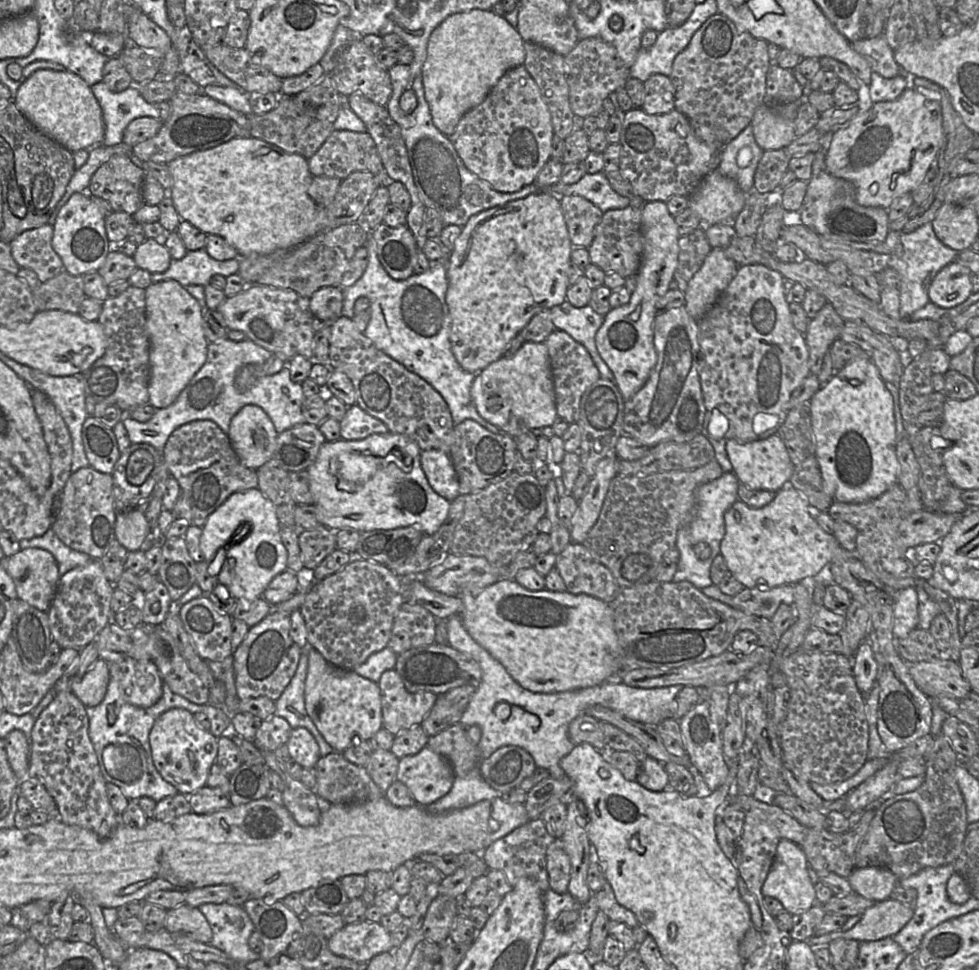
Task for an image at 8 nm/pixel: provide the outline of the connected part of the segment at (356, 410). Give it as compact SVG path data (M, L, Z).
M357 404L348 406L339 424L340 437L344 440L361 440L371 434L385 434L389 431L381 420L369 415Z

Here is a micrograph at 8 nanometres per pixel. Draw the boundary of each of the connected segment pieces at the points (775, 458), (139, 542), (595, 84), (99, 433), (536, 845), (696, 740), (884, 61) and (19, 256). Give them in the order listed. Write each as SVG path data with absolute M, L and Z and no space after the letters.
M778 434L751 442L728 439L726 441L726 452L732 464L732 473L737 477L739 484L744 484L752 490L778 492L785 482L790 480L795 467Z
M136 508L117 514L114 528L115 539L128 551L141 549L151 532L144 513Z
M597 37L579 40L566 55L565 79L569 87L570 107L578 119L597 114L603 108L603 101L612 92L625 86L630 78L629 70L616 48Z
M88 416L82 426L82 442L89 466L111 475L121 455L113 430Z
M539 818L529 821L496 840L480 854L489 869L499 870L505 874L512 887L516 885L520 878L528 877L534 880L544 893L550 889L546 852L549 845L555 840L547 832L544 820Z
M698 702L679 720L679 725L686 754L689 756L692 765L702 776L708 789L714 792L724 783L728 775L728 765L723 755L720 730L710 717L708 703Z
M884 32L874 38L862 38L851 42L851 46L866 59L872 71L879 73L882 77L893 78L900 75L894 51L888 45Z
M44 224L25 230L11 242L11 254L21 268L33 270L41 283L57 276L64 270L59 255L52 248L53 227Z

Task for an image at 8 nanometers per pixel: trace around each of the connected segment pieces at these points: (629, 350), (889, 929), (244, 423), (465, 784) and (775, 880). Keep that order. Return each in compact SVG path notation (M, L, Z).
M663 201L644 203L642 207L643 258L637 273L637 286L630 301L612 308L595 335L597 350L611 369L624 403L630 400L647 382L657 363L654 346L656 303L669 290L678 264L679 233L675 217Z
M889 897L869 907L851 929L813 937L809 942L811 946L828 948L835 939L882 940L898 933L911 920L913 914L914 909L910 905Z
M245 405L231 419L227 436L241 464L257 470L273 458L278 433L259 406Z
M479 775L455 777L450 791L426 809L435 814L445 813L472 806L483 800L502 798L502 794L490 787Z
M780 839L776 848L776 855L771 869L762 885L763 896L773 897L781 902L790 914L801 914L816 903L816 892L807 869L806 856L799 845Z

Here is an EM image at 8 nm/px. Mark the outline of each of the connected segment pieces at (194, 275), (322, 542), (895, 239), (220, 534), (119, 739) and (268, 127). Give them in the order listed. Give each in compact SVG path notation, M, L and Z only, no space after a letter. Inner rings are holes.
M206 250L187 251L179 260L171 259L168 269L162 273L152 273L152 283L176 280L183 287L188 285L206 286L214 275L228 277L238 272L239 258L219 261L209 256Z
M319 525L315 529L300 532L299 547L304 568L314 570L336 550L336 531Z
M932 221L923 224L910 233L890 230L884 244L890 250L888 267L894 269L901 279L898 288L900 294L900 317L901 319L908 319L913 312L930 302L928 289L932 280L943 267L955 260L959 252L945 246L937 238Z
M258 488L230 495L209 515L201 530L200 548L204 554L204 561L210 565L219 548L224 548L226 551L226 559L217 575L218 585L225 586L229 595L235 599L253 600L262 597L271 580L287 569L287 551L281 541L281 525L273 503Z
M110 677L106 694L100 704L94 707L86 707L86 714L89 720L89 738L93 745L95 754L98 759L100 771L106 781L115 784L120 788L123 795L129 800L139 800L142 797L152 798L156 803L160 800L175 796L178 790L169 782L165 781L156 770L153 763L151 748L149 744L149 733L157 718L165 711L172 708L183 708L195 714L203 712L210 721L210 732L217 738L220 736L231 737L233 727L231 724L232 717L239 713L238 697L226 695L225 705L228 707L229 715L211 704L194 704L181 695L174 693L170 687L163 682L162 696L159 701L149 708L137 707L128 702L121 691L118 682ZM107 706L115 706L116 720L109 724L107 715Z
M279 96L276 107L262 115L247 115L250 124L250 136L275 145L287 153L300 154L311 158L328 136L335 130L327 121L316 118L315 108L300 109L293 96Z

